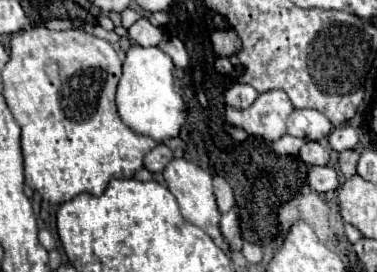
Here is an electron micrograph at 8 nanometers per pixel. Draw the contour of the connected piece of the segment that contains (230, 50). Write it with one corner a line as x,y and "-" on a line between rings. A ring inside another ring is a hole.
224,29
224,31
214,31
212,33
212,45
214,45
214,53
216,55
224,55
230,57
234,53
238,53
242,49
242,41
238,39
234,29

